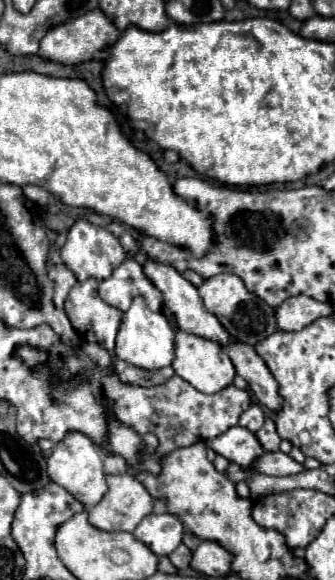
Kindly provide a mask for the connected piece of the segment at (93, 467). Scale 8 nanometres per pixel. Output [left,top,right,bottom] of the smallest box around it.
[48,433,108,509]

